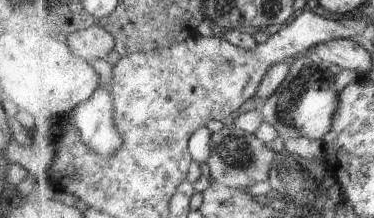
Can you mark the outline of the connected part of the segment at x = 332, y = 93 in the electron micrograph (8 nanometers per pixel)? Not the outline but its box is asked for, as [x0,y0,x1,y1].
[260,54,339,142]

